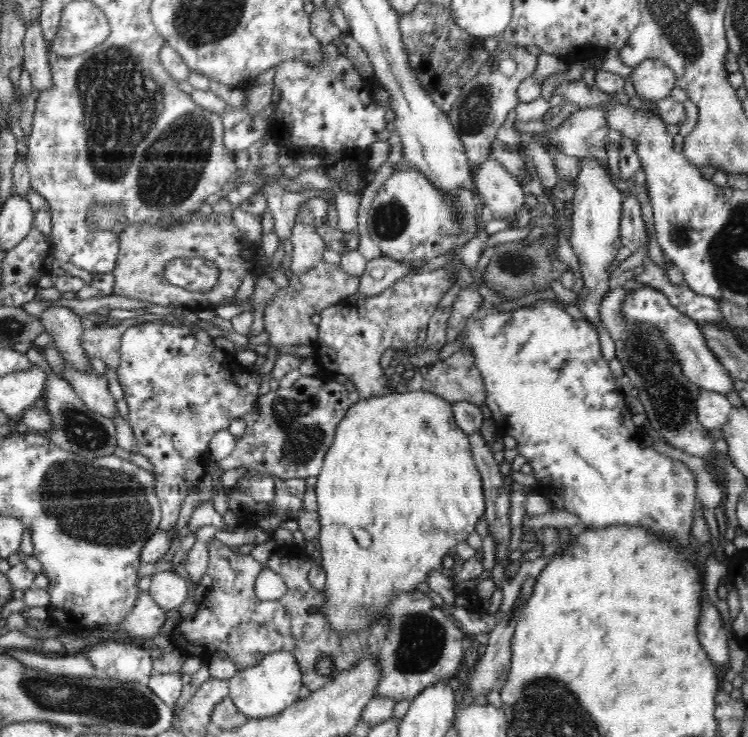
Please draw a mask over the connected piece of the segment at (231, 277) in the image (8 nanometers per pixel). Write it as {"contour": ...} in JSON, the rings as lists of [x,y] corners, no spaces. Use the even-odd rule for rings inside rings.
{"contour":[[[196,212],[192,216],[188,216],[188,222],[184,225],[170,225],[167,227],[160,227],[160,225],[128,225],[119,234],[120,248],[118,256],[118,264],[112,272],[115,276],[114,294],[120,294],[122,296],[130,296],[136,298],[136,300],[147,300],[150,304],[160,304],[160,306],[175,306],[187,308],[189,311],[201,310],[201,309],[214,309],[218,305],[222,305],[222,302],[230,300],[236,296],[238,288],[244,280],[246,274],[253,272],[255,268],[257,258],[254,257],[256,250],[260,247],[256,247],[256,244],[248,241],[246,232],[242,232],[240,228],[234,223],[233,217],[212,213],[210,220],[205,221],[201,215]],[[182,257],[202,257],[207,260],[212,260],[221,275],[218,276],[218,284],[212,286],[212,296],[201,293],[192,293],[185,288],[176,286],[170,283],[164,276],[164,268],[168,265],[168,262],[175,260],[175,258]]]}

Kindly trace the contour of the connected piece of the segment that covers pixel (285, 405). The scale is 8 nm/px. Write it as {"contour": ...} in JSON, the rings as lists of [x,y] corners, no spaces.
{"contour":[[[301,375],[289,388],[278,386],[266,394],[260,395],[256,400],[255,407],[243,416],[247,426],[244,434],[240,439],[236,439],[236,446],[232,450],[232,454],[217,462],[218,466],[214,475],[218,476],[244,465],[247,470],[254,469],[262,475],[266,473],[276,475],[284,481],[318,477],[323,468],[327,450],[333,443],[336,427],[353,405],[348,396],[350,396],[350,392],[345,385],[333,381],[331,376],[324,379],[316,375]]]}

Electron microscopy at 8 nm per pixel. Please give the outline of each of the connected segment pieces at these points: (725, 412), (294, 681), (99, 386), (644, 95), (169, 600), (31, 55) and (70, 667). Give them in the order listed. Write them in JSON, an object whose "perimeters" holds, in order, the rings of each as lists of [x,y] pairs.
{"perimeters":[[[[701,390],[696,401],[697,417],[706,430],[720,429],[727,423],[731,411],[726,395]]],[[[288,651],[269,652],[256,666],[239,670],[229,678],[229,694],[236,708],[248,719],[259,719],[277,715],[300,699],[300,688],[304,686],[300,665],[294,653]]],[[[70,363],[64,364],[63,378],[70,383],[76,394],[86,403],[88,410],[99,412],[102,416],[113,419],[118,411],[116,400],[108,389],[106,377],[94,372],[80,372],[74,367],[70,367]]],[[[656,59],[644,60],[634,67],[630,80],[637,96],[647,102],[664,98],[676,87],[674,71]]],[[[162,571],[153,574],[149,594],[164,611],[178,609],[188,599],[186,579],[175,571]]],[[[39,20],[28,26],[25,35],[22,66],[30,73],[33,88],[41,93],[51,89],[53,82],[48,61],[49,50]]],[[[9,648],[6,656],[34,670],[57,675],[88,678],[98,674],[87,657],[79,652],[44,653],[39,649]]]]}

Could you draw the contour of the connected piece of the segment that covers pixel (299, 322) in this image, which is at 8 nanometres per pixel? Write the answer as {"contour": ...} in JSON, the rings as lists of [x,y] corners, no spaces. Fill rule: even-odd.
{"contour":[[[322,261],[308,274],[294,274],[289,279],[287,287],[280,288],[265,307],[265,330],[269,334],[269,350],[273,354],[282,346],[296,344],[309,345],[314,342],[318,334],[317,325],[312,317],[320,310],[332,304],[344,302],[350,295],[358,291],[360,277],[347,274],[339,266]]]}

